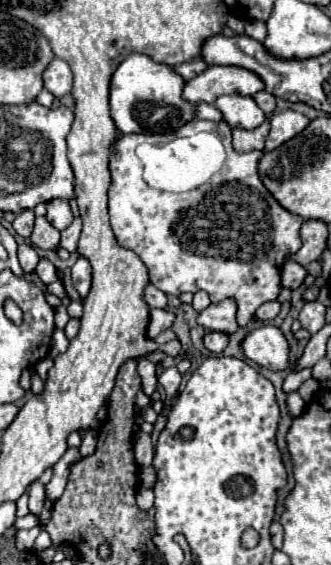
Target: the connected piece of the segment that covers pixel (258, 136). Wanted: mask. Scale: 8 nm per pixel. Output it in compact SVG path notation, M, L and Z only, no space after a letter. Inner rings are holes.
M264 121L260 127L256 129L232 129L232 145L236 147L236 151L252 151L252 149L264 149L264 139L268 135L270 127L268 121Z

